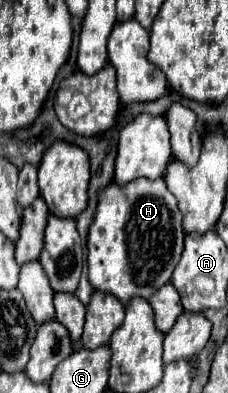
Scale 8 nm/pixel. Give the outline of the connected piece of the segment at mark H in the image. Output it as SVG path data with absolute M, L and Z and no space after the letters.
M139 178L125 186L111 182L99 190L97 212L87 236L89 282L95 290L115 294L123 306L133 296L149 300L153 292L169 282L183 252L183 238L181 212L163 178Z

